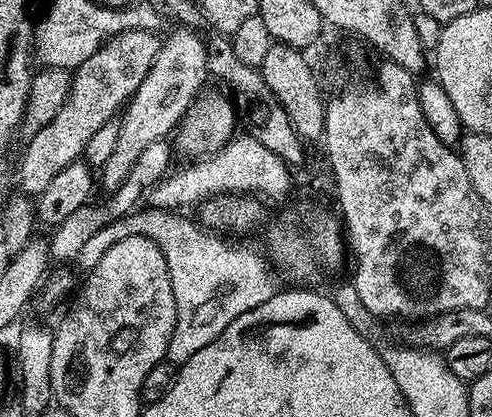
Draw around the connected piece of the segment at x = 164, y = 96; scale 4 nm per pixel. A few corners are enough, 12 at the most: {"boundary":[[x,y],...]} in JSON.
{"boundary":[[175,27],[118,120],[114,191],[204,88],[207,41]]}

